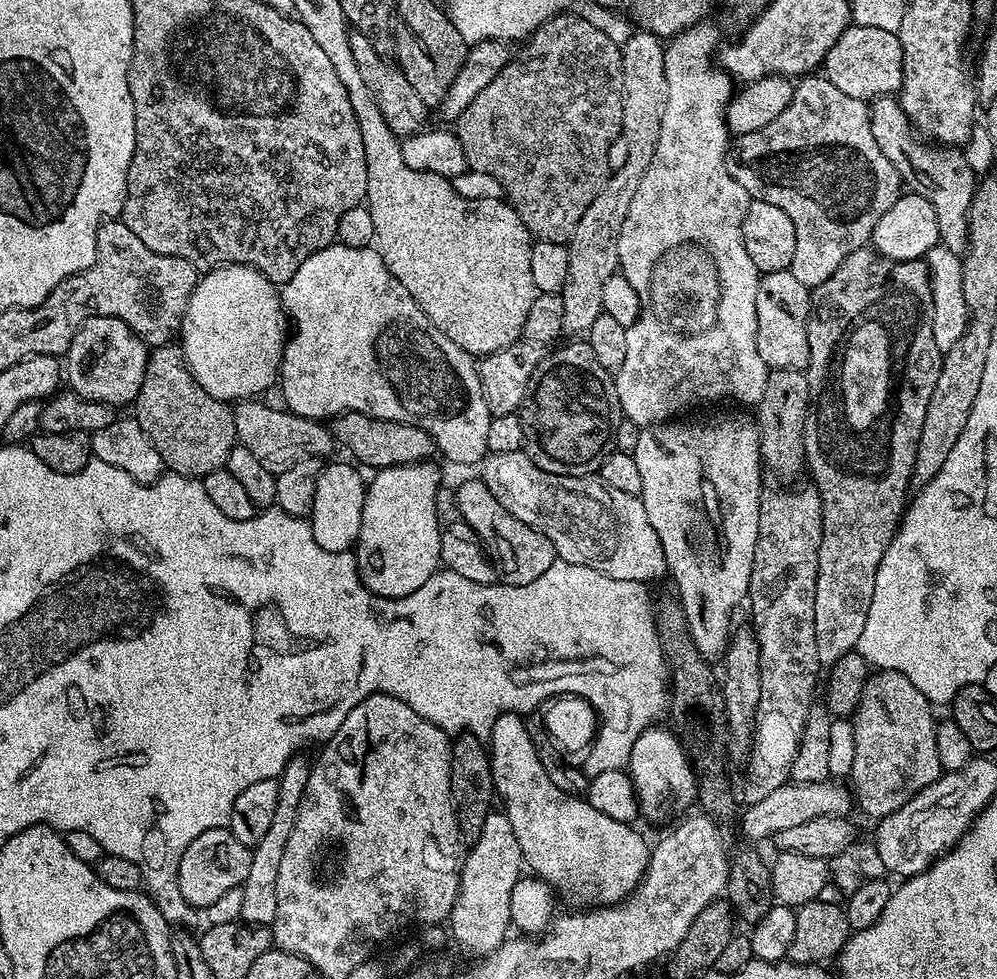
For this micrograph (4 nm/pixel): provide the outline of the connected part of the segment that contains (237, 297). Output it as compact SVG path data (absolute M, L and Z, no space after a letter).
M226 264L209 269L197 281L183 314L180 349L195 380L211 397L239 402L259 397L277 383L287 337L287 313L277 285L256 268Z

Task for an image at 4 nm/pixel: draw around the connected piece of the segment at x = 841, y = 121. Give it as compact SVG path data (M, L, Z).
M809 74L793 87L790 106L786 106L770 126L762 126L762 130L754 130L754 134L735 137L730 148L730 171L748 197L782 206L782 210L790 214L796 235L790 270L794 278L810 290L826 282L854 250L871 241L878 218L882 218L902 194L898 170L894 170L890 158L886 158L886 154L878 150L878 142L874 142L868 110L865 101L842 94L823 74Z

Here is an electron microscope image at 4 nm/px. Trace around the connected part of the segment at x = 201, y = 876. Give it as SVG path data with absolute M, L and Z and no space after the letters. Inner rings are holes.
M227 827L206 830L206 834L198 834L190 846L186 846L186 854L182 854L182 862L178 866L178 886L182 890L182 898L191 908L205 910L214 904L228 890L241 887L250 874L252 849L247 848Z

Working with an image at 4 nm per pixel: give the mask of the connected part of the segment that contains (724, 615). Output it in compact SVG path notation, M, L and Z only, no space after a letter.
M720 416L717 420L700 420L697 424L676 424L680 422L665 422L652 424L648 428L640 429L638 446L635 453L638 462L638 471L642 473L642 490L640 501L644 504L646 518L650 518L650 526L654 526L658 538L662 542L662 550L666 554L668 566L667 575L672 576L676 583L676 592L680 609L685 612L686 622L689 624L689 632L693 636L694 644L704 660L716 662L723 657L724 651L728 649L728 641L734 631L732 615L740 603L745 603L750 586L750 574L754 566L754 550L758 542L758 514L760 513L760 472L762 473L762 461L760 458L760 431L756 429L755 423L744 416Z

